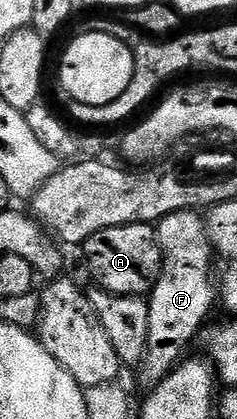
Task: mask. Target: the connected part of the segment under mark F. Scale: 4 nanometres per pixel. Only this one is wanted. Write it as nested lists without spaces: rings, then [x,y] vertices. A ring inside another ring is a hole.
[[[182,210],[165,216],[157,223],[157,237],[163,249],[163,267],[147,302],[149,340],[147,354],[138,371],[140,380],[147,388],[154,388],[165,381],[186,355],[183,353],[194,340],[195,333],[204,329],[203,321],[210,316],[211,309],[217,306],[217,286],[213,281],[213,247],[206,221],[194,210]]]

